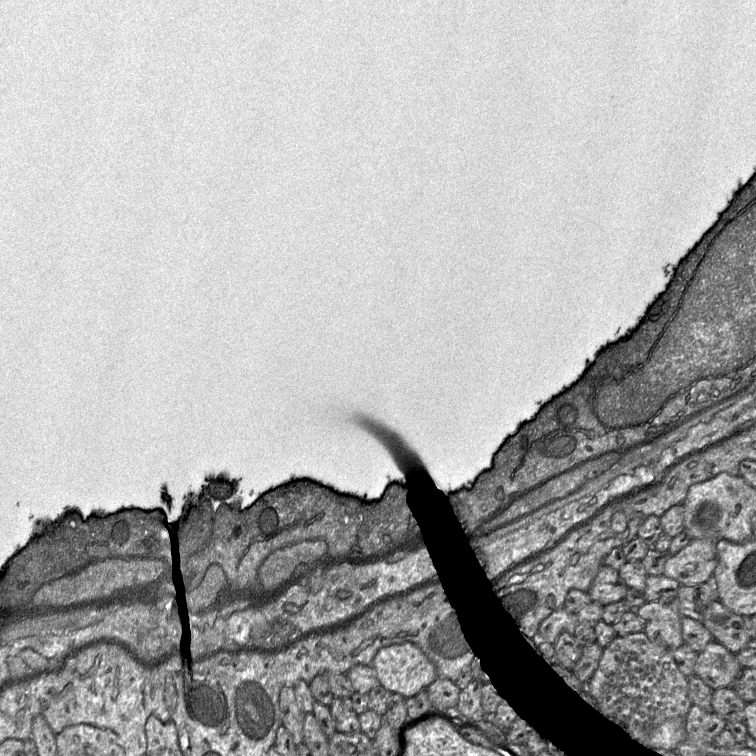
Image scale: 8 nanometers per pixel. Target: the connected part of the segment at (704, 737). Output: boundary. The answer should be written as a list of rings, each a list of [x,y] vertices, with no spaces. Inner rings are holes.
[[[692,705],[686,715],[686,733],[688,740],[694,745],[714,742],[727,722],[715,712],[707,712],[697,705]]]

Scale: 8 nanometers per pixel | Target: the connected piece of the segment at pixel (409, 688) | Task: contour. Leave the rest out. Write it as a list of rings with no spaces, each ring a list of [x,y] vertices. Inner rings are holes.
[[[411,642],[382,647],[371,665],[380,685],[405,698],[425,690],[439,677],[435,665]]]

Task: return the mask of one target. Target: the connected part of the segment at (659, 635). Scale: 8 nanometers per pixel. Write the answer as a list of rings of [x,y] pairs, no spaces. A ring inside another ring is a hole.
[[[646,602],[634,611],[644,621],[644,632],[652,642],[668,650],[674,650],[685,643],[682,616],[670,603]]]

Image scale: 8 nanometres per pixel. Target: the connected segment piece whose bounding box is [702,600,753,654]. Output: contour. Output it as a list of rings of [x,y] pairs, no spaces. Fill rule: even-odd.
[[[717,600],[704,610],[702,624],[712,634],[714,641],[737,654],[753,640],[746,629],[745,619],[746,617],[735,614]]]

